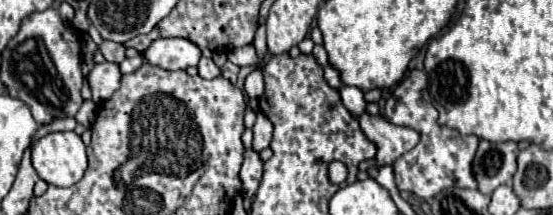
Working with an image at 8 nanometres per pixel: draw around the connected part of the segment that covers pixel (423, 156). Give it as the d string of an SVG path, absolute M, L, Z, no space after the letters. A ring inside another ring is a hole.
M418 69L410 71L396 85L392 95L386 99L384 115L394 125L416 129L416 133L420 135L418 145L394 161L394 177L400 191L414 193L420 199L432 199L446 187L470 187L470 189L478 187L472 173L472 159L476 155L480 139L476 135L462 135L460 131L442 127L438 123L438 111L430 101L428 81L424 71Z

